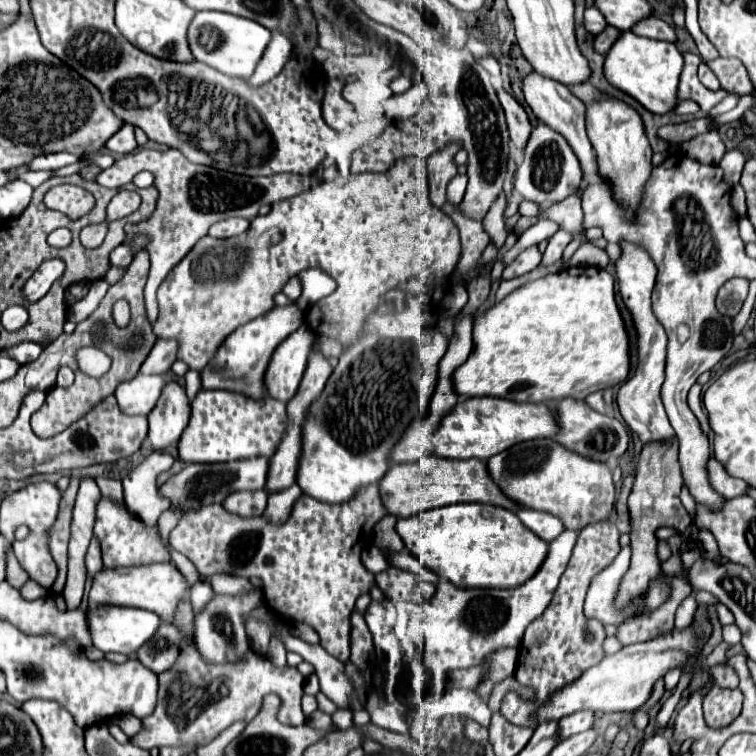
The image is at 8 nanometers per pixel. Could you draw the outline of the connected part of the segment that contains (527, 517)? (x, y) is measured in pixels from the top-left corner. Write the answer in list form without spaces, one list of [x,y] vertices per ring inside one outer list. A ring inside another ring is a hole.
[[[520,507],[516,511],[516,515],[520,517],[520,521],[534,531],[540,539],[544,541],[552,541],[554,537],[558,537],[558,533],[562,533],[564,525],[562,521],[558,521],[558,517],[554,517],[552,513],[544,513],[538,509],[528,509],[528,507]]]

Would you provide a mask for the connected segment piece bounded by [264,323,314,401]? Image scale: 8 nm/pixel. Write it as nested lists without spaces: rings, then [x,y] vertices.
[[[302,323],[298,331],[294,331],[290,337],[286,337],[286,341],[282,341],[282,345],[278,345],[264,375],[268,397],[278,401],[290,401],[294,397],[308,363],[312,343],[314,331]]]

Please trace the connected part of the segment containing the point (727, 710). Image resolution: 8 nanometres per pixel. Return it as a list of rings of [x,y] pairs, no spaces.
[[[712,687],[710,693],[704,695],[704,719],[708,725],[722,727],[730,719],[735,719],[741,712],[743,695],[739,688],[720,689]]]

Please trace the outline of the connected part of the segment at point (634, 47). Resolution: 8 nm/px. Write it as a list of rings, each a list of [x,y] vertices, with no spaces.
[[[622,31],[616,43],[610,47],[604,59],[604,75],[606,79],[622,93],[636,99],[650,113],[670,113],[678,99],[678,77],[682,73],[684,57],[670,41],[656,41],[648,37],[638,37],[632,31]]]

